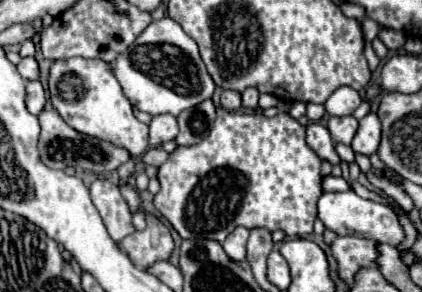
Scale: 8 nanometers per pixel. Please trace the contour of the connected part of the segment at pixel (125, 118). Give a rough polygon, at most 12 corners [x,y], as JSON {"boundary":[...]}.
{"boundary":[[54,61],[54,109],[84,135],[148,149],[110,63]]}

